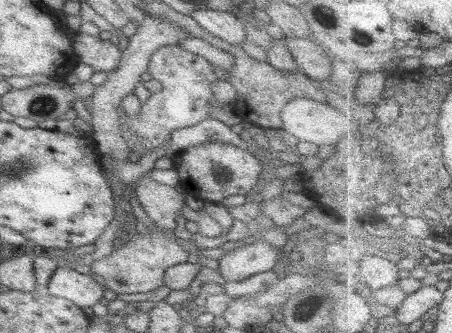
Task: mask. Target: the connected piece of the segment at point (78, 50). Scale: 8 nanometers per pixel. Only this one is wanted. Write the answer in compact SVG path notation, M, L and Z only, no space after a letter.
M76 32L72 46L78 63L89 65L96 72L108 73L119 67L122 52L111 40Z

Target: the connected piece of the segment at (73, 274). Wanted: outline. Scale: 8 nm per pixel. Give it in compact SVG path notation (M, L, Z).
M57 266L49 277L44 292L70 300L81 309L97 304L103 290L103 285L92 274L81 274L69 267Z

